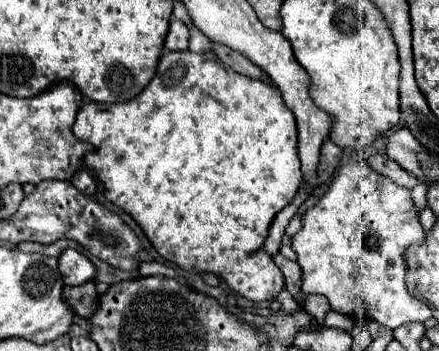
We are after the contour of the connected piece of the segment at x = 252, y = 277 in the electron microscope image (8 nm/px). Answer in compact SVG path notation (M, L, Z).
M164 51L154 79L148 83L146 91L142 91L138 97L134 97L128 103L118 103L118 105L104 105L104 103L94 103L88 101L80 107L76 121L72 125L74 135L80 141L86 141L94 147L94 151L88 151L82 159L88 171L94 171L98 181L104 185L104 195L108 201L124 209L132 219L142 227L144 235L148 241L154 245L160 257L166 261L172 261L180 269L194 271L194 273L214 273L220 279L226 281L230 289L240 293L242 297L250 301L270 301L276 299L278 293L284 289L284 275L282 271L274 265L272 257L262 251L262 245L266 241L268 229L272 219L276 217L278 211L282 211L296 195L300 183L304 181L302 171L300 171L300 159L298 159L298 131L296 131L296 121L292 111L282 103L280 91L272 87L270 83L248 79L240 73L234 73L232 69L226 69L224 65L218 63L214 53L192 53L192 51Z

